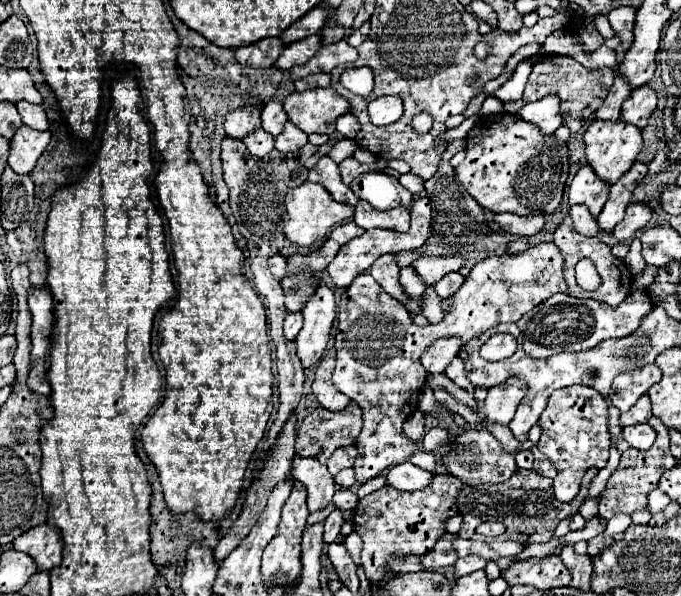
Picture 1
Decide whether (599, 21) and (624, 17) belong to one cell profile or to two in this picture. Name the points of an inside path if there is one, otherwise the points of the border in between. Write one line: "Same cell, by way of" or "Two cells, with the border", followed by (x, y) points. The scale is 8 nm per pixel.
Two cells, with the border (607, 15), (608, 20), (610, 21), (612, 28), (614, 29), (615, 34)

